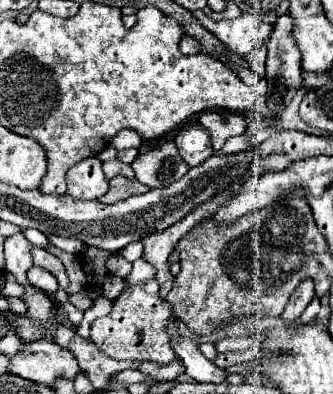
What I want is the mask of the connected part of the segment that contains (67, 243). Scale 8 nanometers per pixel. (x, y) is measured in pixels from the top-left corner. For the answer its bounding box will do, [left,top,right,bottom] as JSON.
[48,236,86,254]

